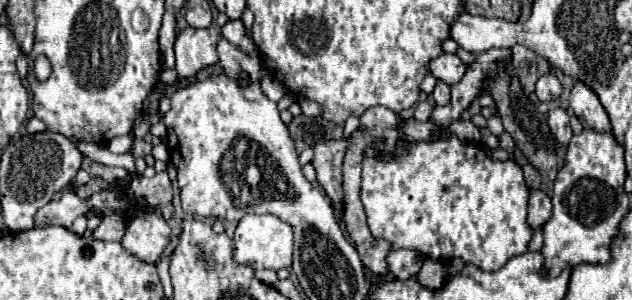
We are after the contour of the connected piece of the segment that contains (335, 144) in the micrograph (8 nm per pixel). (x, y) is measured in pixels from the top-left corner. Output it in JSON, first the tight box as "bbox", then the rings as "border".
{"bbox":[312,139,346,207],"border":[[[340,139],[314,145],[312,167],[316,169],[316,181],[336,207],[342,207],[342,157],[346,143],[346,139]]]}

